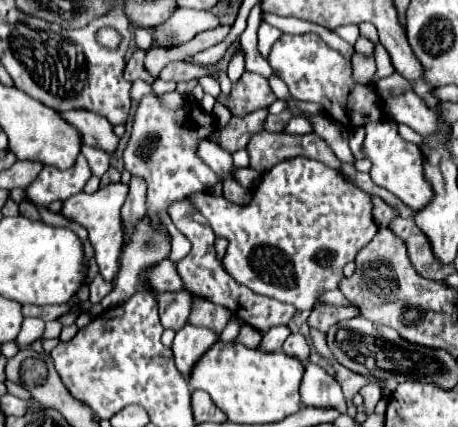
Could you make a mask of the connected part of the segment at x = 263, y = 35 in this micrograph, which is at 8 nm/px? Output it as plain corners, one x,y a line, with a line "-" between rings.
261,23
261,27
259,27
259,51
261,51
261,55
267,59
269,57
269,53
271,53
271,47
275,45
275,41
281,37
283,33
277,29
277,27
273,27
273,25
269,25
269,23

